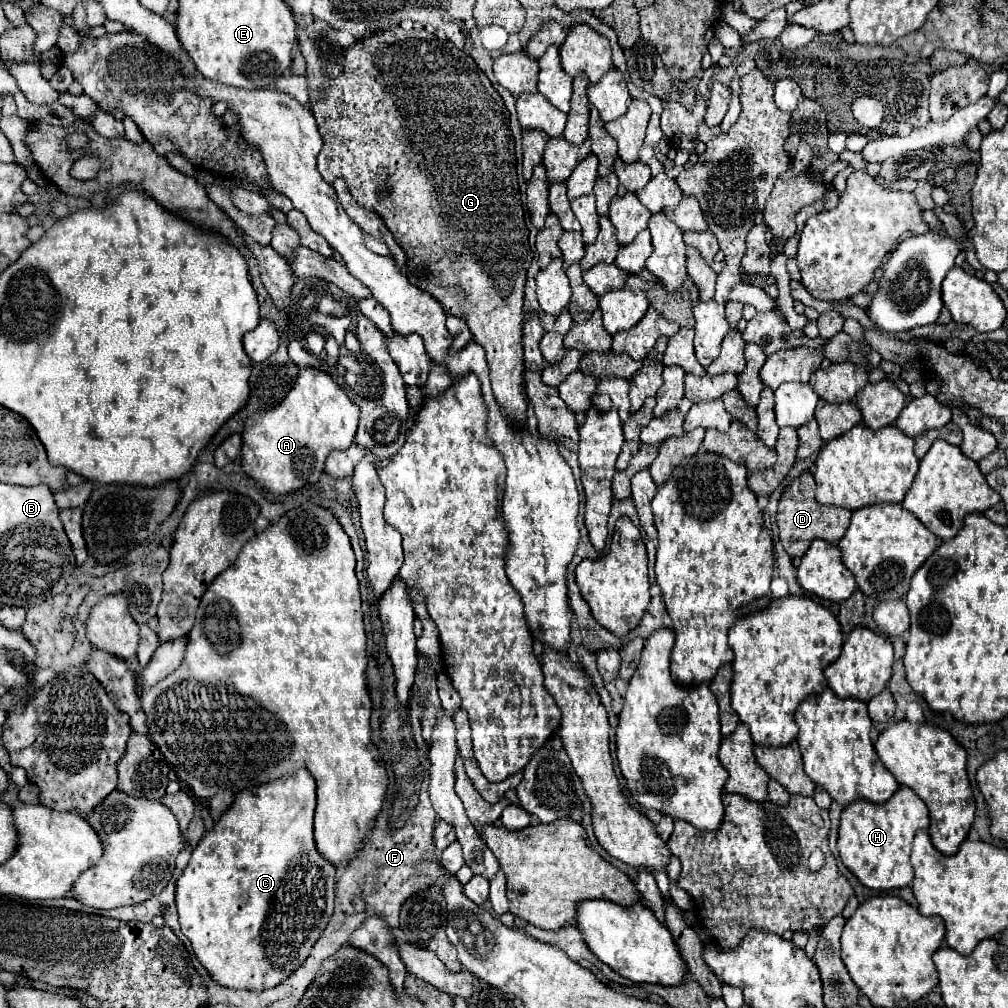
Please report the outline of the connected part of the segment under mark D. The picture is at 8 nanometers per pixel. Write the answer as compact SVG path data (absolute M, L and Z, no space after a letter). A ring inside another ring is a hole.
M805 472L799 478L795 478L793 484L789 488L785 488L785 492L783 492L781 500L779 500L779 512L777 512L779 538L781 538L781 544L783 544L785 552L795 560L801 558L807 552L809 544L815 538L837 544L847 532L849 520L851 520L849 510L835 508L835 506L821 506L815 500L815 480L813 480L811 472Z

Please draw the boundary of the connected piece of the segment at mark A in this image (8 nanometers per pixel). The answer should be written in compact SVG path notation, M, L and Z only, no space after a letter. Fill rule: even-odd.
M315 368L301 370L291 392L279 406L247 418L241 468L271 494L287 494L305 484L315 484L329 452L345 450L353 444L357 424L359 408L351 404L343 388L339 388L329 374Z

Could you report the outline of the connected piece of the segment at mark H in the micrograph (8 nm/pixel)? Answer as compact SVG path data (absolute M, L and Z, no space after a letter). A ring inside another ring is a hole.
M901 786L885 804L853 802L841 814L837 850L839 858L847 870L851 870L857 880L871 890L895 890L905 888L913 880L913 868L909 862L913 838L917 830L929 828L929 810L925 802L911 792L911 788Z

